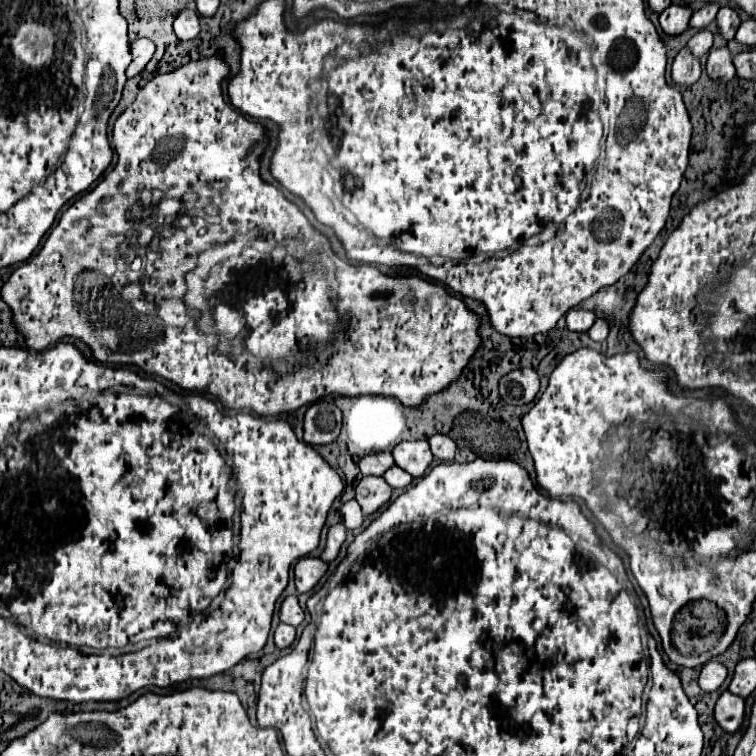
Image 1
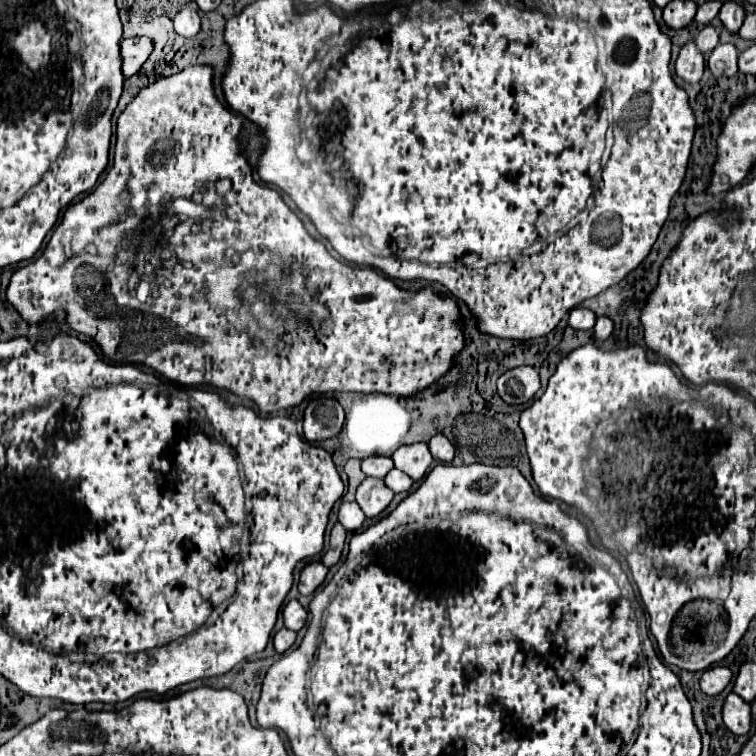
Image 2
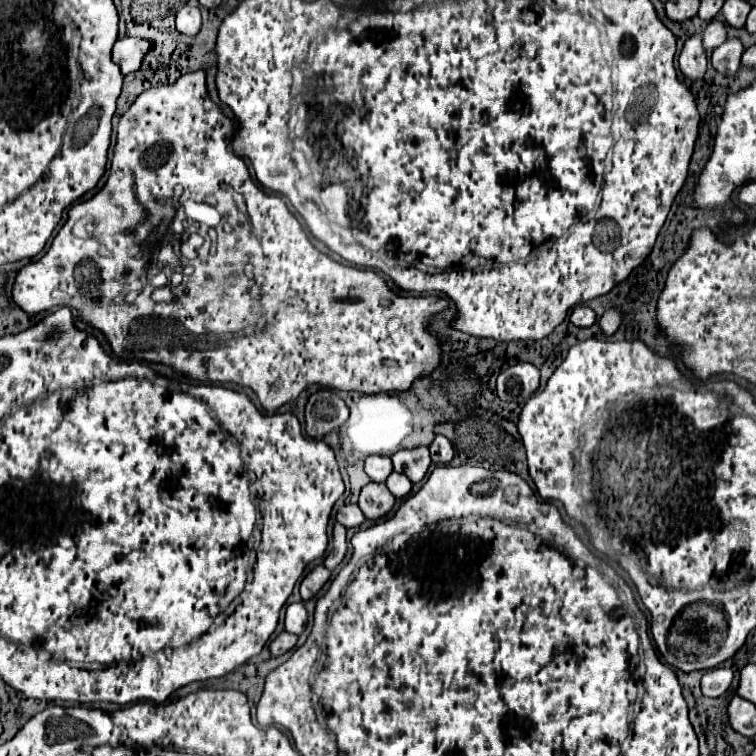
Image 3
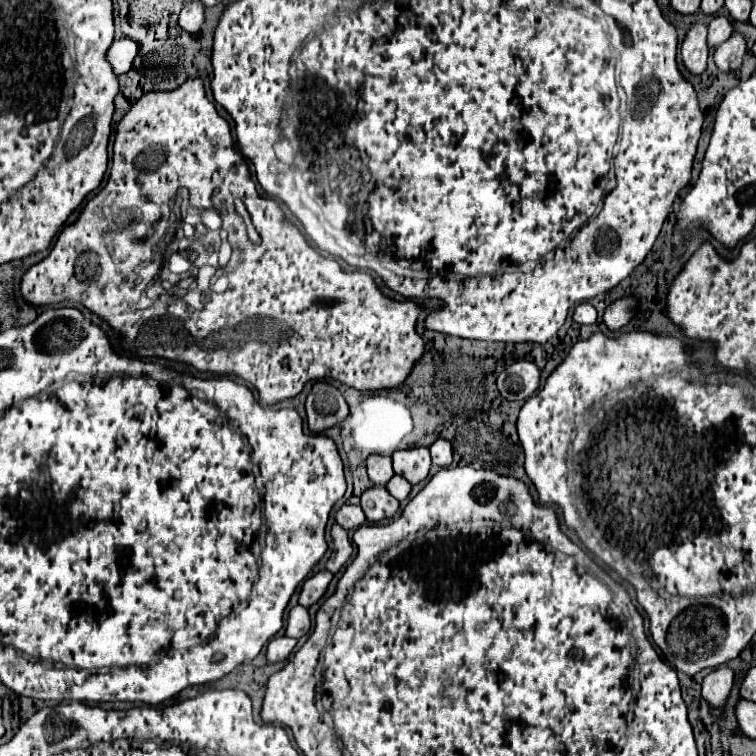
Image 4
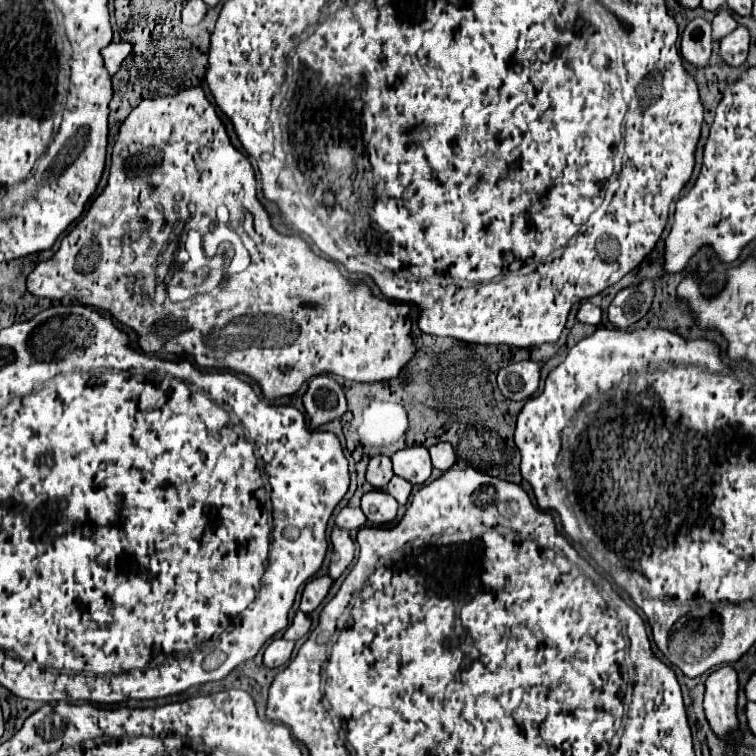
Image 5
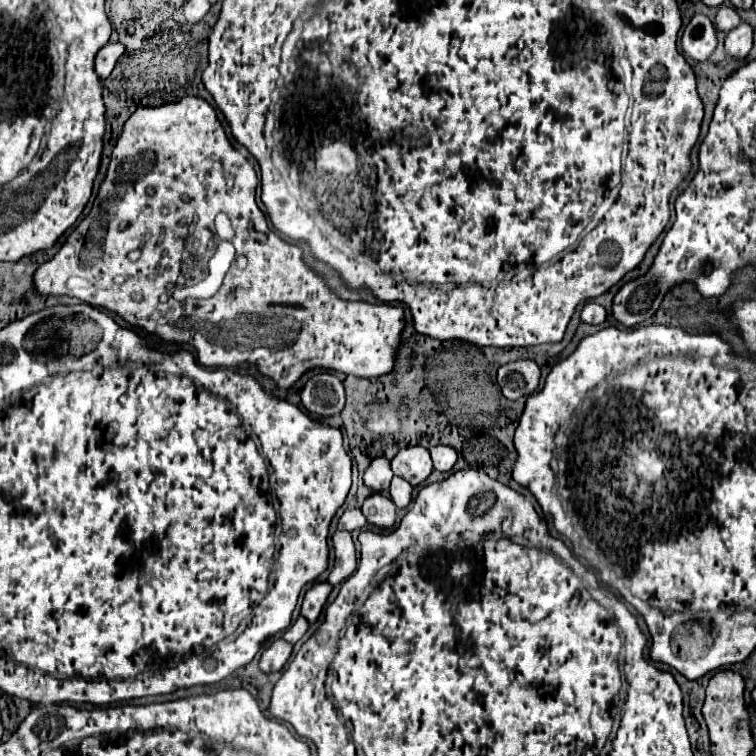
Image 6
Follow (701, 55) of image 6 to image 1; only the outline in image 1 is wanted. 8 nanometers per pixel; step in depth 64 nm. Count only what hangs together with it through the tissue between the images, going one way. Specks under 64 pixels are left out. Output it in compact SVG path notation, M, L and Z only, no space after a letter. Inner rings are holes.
M682 48L682 50L676 54L674 62L672 62L670 74L672 74L674 84L690 86L690 84L694 84L694 82L700 78L700 74L702 74L700 60L694 58L688 48Z

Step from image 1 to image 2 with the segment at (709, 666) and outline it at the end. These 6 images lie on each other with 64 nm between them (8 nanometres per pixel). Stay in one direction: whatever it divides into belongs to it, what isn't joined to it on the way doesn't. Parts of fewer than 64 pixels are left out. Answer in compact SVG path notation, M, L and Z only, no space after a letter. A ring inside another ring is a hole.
M712 666L712 668L704 670L704 674L700 678L700 688L708 696L716 696L728 686L730 678L732 678L730 668L726 668L726 666Z

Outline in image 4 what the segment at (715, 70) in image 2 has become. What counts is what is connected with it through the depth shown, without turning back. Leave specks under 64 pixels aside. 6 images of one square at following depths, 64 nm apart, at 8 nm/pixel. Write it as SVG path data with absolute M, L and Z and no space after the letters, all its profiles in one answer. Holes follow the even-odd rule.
M732 34L726 42L722 42L714 52L714 62L722 72L736 72L742 66L746 56L746 42L740 34Z

